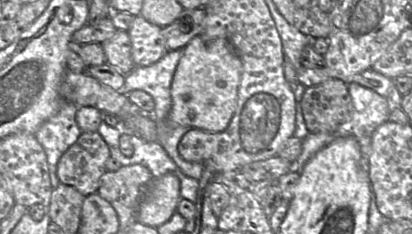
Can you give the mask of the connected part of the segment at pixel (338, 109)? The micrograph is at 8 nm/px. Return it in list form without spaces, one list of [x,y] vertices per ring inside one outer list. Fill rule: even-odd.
[[[328,79],[306,88],[300,106],[309,133],[330,133],[350,119],[352,99],[347,84]]]

